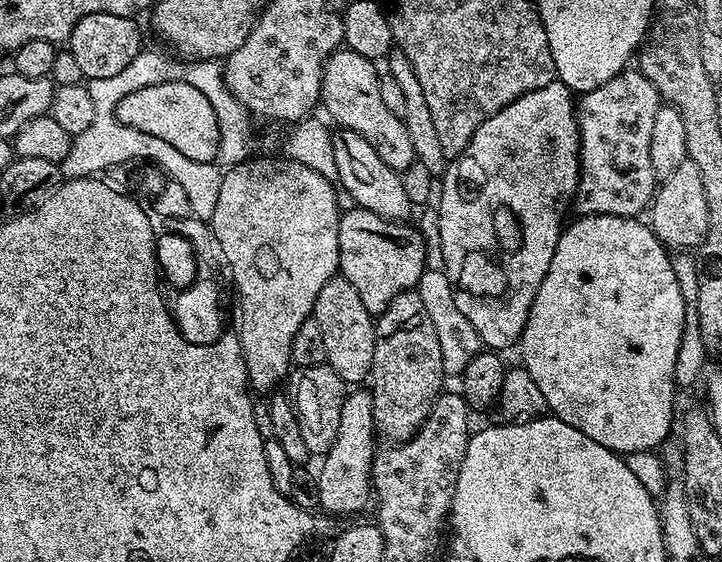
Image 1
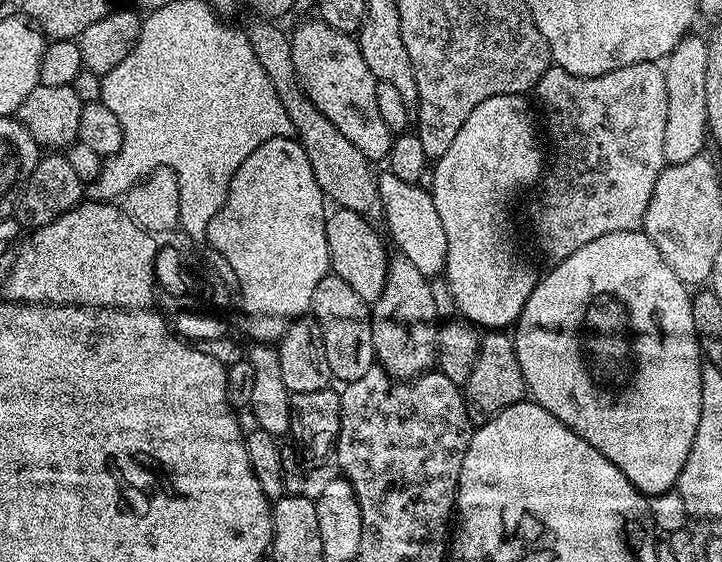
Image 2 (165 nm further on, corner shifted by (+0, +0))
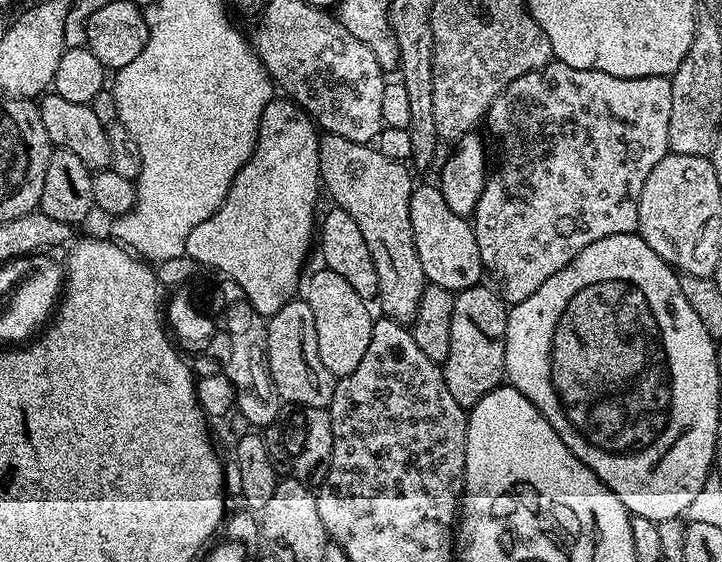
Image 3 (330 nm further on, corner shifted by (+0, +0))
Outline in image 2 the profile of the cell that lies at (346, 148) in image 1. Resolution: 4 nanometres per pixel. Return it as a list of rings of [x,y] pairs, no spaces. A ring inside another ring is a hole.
[[[381,171],[376,177],[378,194],[382,202],[382,224],[388,227],[387,235],[392,235],[391,243],[396,243],[395,251],[401,256],[410,258],[418,270],[429,278],[439,277],[444,271],[446,262],[446,230],[438,219],[438,209],[432,201],[431,191],[427,187],[402,182],[394,173]]]

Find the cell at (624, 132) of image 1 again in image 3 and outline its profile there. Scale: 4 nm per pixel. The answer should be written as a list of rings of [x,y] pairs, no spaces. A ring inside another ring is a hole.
[[[553,62],[534,70],[530,74],[522,74],[488,108],[486,125],[492,140],[496,143],[494,152],[494,167],[489,171],[484,189],[476,203],[476,211],[471,217],[472,229],[476,232],[476,241],[480,257],[485,269],[496,275],[498,291],[509,305],[522,302],[546,282],[558,270],[562,270],[586,246],[598,242],[602,238],[610,238],[614,234],[635,233],[640,227],[638,222],[638,202],[642,194],[642,186],[646,186],[646,178],[650,178],[650,170],[662,162],[664,156],[669,155],[668,139],[670,138],[670,94],[672,82],[667,76],[647,76],[646,78],[618,78],[614,74],[602,74],[594,70],[578,70],[574,66],[566,66]]]

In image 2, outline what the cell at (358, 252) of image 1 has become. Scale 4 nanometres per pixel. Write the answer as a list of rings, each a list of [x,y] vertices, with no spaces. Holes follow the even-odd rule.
[[[337,207],[329,211],[326,216],[326,242],[328,243],[328,263],[331,271],[342,282],[347,282],[370,306],[376,303],[376,299],[382,294],[386,286],[386,274],[388,273],[388,261],[390,248],[385,237],[375,232],[373,225],[365,220],[360,213],[349,208]]]

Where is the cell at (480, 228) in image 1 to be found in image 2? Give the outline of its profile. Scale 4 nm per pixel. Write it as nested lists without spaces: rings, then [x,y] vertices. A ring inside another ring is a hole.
[[[502,94],[474,106],[470,118],[462,122],[462,130],[458,130],[454,142],[450,142],[450,150],[436,159],[430,172],[432,201],[438,209],[442,230],[446,230],[443,275],[452,291],[455,311],[481,330],[511,329],[520,319],[538,279],[538,272],[520,257],[516,236],[512,233],[512,203],[527,188],[537,187],[546,167],[546,156],[540,153],[536,128],[524,100],[527,99],[523,95]]]

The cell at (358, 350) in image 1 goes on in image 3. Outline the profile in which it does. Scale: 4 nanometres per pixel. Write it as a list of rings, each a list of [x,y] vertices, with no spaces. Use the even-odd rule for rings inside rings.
[[[323,266],[317,268],[317,272],[309,280],[307,277],[302,296],[314,313],[318,355],[332,376],[349,376],[354,370],[358,370],[358,362],[362,362],[362,357],[370,346],[374,316],[368,313],[369,301],[358,298],[358,293],[339,274],[334,274],[334,270]]]

